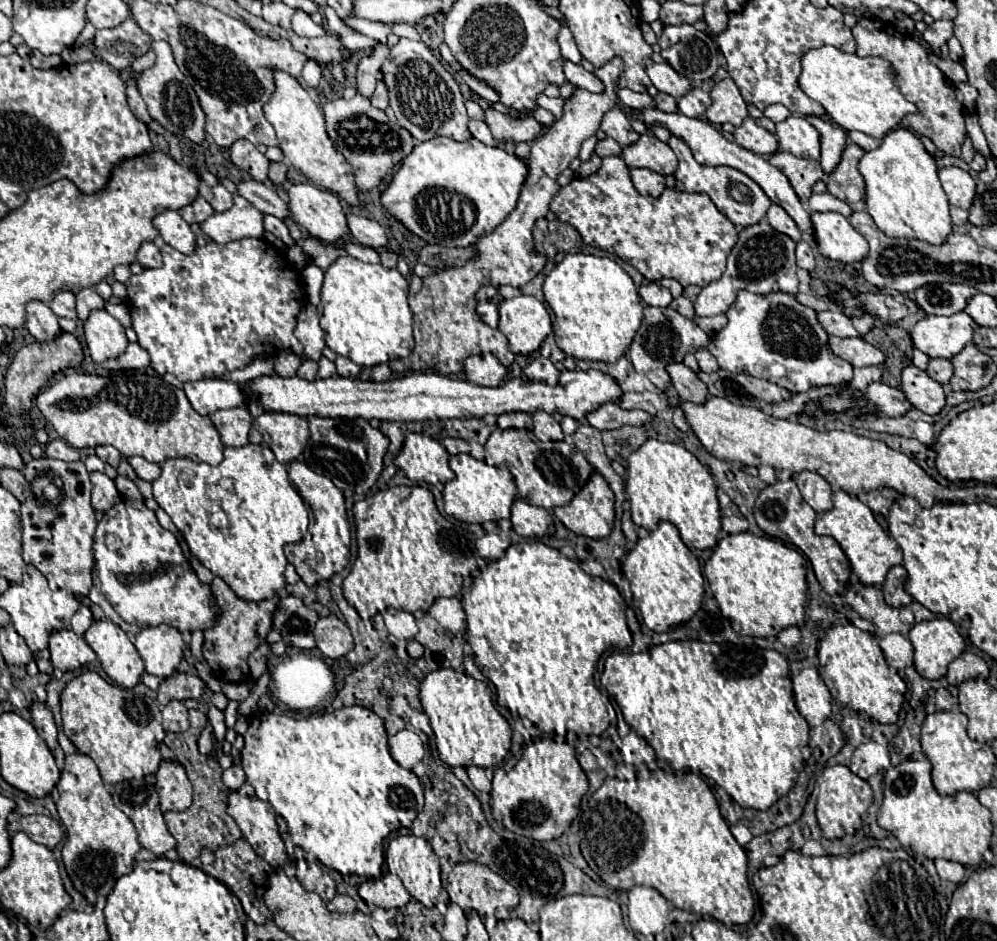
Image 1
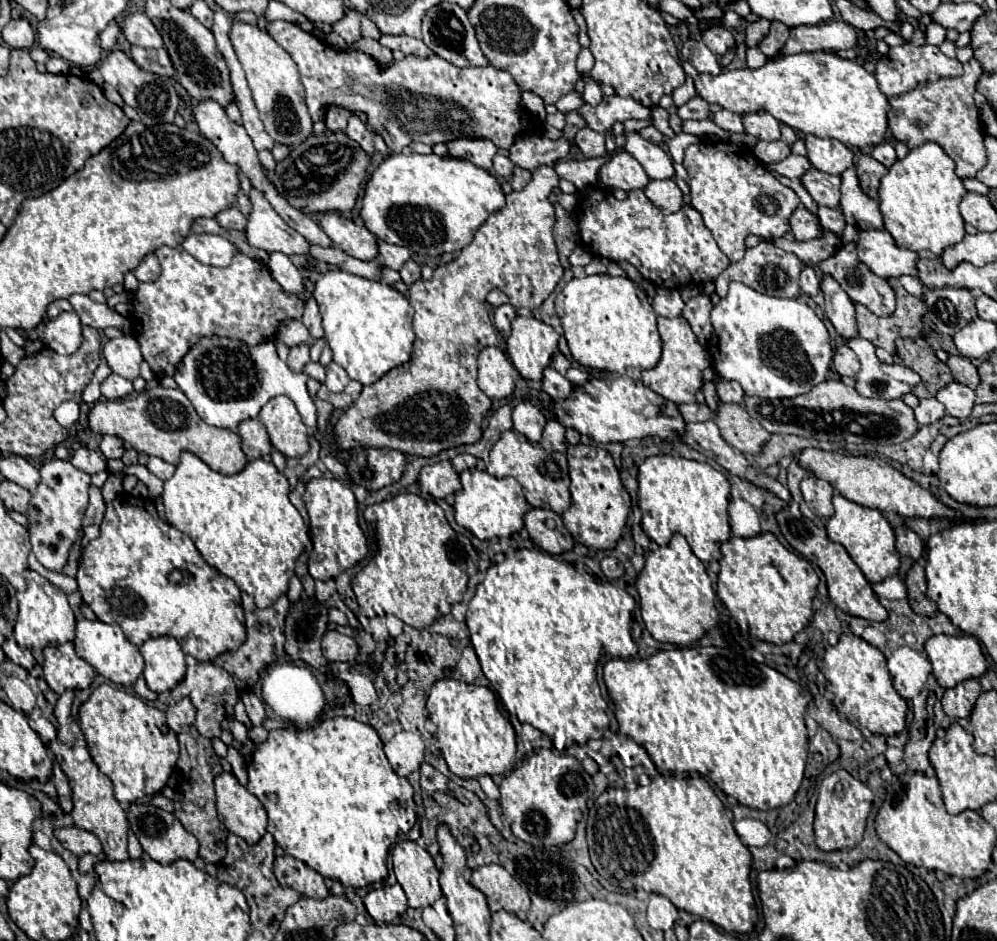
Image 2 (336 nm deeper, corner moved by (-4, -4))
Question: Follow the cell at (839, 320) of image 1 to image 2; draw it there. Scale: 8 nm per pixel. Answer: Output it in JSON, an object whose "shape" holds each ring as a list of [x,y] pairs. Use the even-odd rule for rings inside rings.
{"shape":[[[856,337],[846,341],[846,345],[858,355],[860,371],[854,377],[846,377],[844,383],[854,387],[862,397],[880,397],[880,399],[900,399],[906,393],[912,393],[914,385],[920,383],[918,373],[902,365],[900,361],[888,365],[882,363],[876,353],[874,345],[868,339]]]}

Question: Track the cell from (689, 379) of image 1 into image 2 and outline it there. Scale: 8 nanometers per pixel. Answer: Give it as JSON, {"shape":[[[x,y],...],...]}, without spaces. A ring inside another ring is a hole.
{"shape":[[[720,403],[716,425],[720,427],[724,441],[748,457],[760,455],[764,443],[770,439],[770,433],[736,403]]]}

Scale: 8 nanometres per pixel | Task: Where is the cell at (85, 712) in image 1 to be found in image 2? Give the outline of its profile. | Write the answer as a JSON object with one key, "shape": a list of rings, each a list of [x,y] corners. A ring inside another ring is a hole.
{"shape":[[[100,685],[80,707],[80,727],[94,763],[110,777],[114,783],[114,797],[122,805],[154,795],[166,787],[178,759],[178,739],[166,725],[162,711],[146,705],[136,695]]]}

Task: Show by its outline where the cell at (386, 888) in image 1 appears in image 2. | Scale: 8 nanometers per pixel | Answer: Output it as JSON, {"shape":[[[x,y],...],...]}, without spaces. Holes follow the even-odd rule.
{"shape":[[[398,883],[372,889],[364,897],[364,905],[376,923],[390,923],[404,915],[408,909],[406,895]]]}

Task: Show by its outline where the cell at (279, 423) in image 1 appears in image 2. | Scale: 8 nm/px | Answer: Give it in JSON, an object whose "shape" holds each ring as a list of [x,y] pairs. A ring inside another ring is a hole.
{"shape":[[[288,397],[270,399],[260,411],[260,421],[266,425],[272,445],[284,457],[302,457],[310,449],[308,429]]]}

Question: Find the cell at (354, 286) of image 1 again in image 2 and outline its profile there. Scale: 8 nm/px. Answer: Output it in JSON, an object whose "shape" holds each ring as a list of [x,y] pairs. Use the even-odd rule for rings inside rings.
{"shape":[[[336,269],[316,279],[312,297],[318,303],[324,337],[334,353],[334,361],[344,367],[350,379],[372,385],[384,373],[410,359],[416,339],[412,331],[414,311],[408,299],[394,287]]]}

